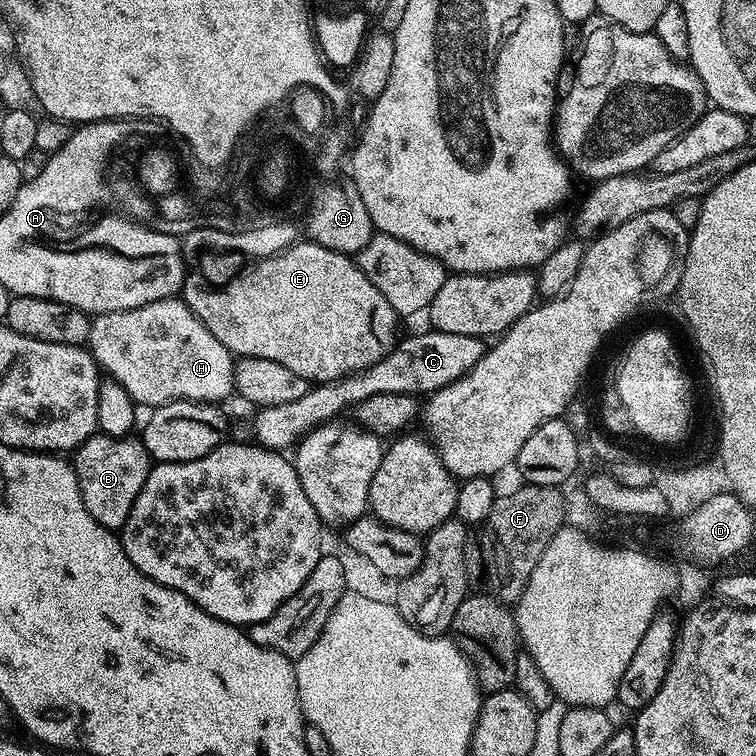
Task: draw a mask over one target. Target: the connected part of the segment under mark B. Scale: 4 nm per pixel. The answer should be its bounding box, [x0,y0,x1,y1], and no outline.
[74,434,154,529]

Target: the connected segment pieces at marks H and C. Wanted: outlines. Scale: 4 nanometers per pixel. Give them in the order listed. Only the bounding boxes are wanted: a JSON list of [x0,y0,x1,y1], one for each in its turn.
[[87,298,236,410],[251,331,486,449]]

